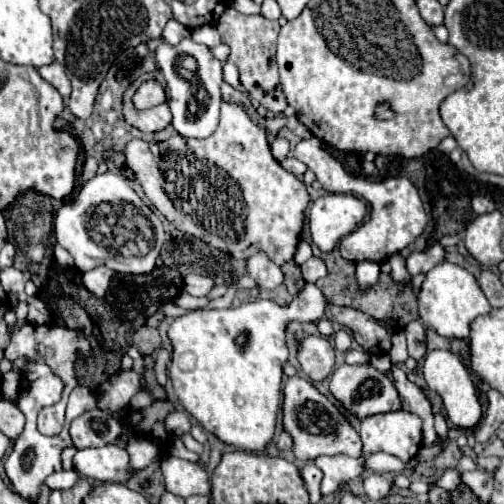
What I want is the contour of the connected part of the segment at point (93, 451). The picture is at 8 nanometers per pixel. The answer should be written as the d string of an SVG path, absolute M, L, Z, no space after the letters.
M117 443L81 449L75 453L73 463L75 463L77 473L95 481L125 483L133 475L129 467L129 455Z

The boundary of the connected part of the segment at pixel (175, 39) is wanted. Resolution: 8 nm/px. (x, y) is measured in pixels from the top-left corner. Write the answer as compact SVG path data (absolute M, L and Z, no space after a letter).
M171 19L163 29L163 41L169 43L169 45L179 45L179 41L189 37L189 35L191 35L191 31L175 19Z

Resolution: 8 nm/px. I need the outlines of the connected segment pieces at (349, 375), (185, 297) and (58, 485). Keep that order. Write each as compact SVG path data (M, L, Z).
M341 365L331 375L329 391L343 405L343 409L357 419L401 409L401 401L393 381L385 373L379 373L373 365Z
M181 293L177 299L175 299L175 305L177 307L183 307L183 309L203 309L211 299L209 297L193 297L189 293Z
M71 469L71 471L59 471L59 473L53 473L45 479L45 485L53 491L53 489L69 489L77 483L79 475Z

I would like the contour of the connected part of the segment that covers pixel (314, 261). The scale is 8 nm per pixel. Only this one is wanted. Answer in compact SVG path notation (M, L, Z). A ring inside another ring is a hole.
M311 257L307 263L301 265L303 271L303 279L307 282L315 283L320 278L324 277L326 265L323 260L318 257Z

